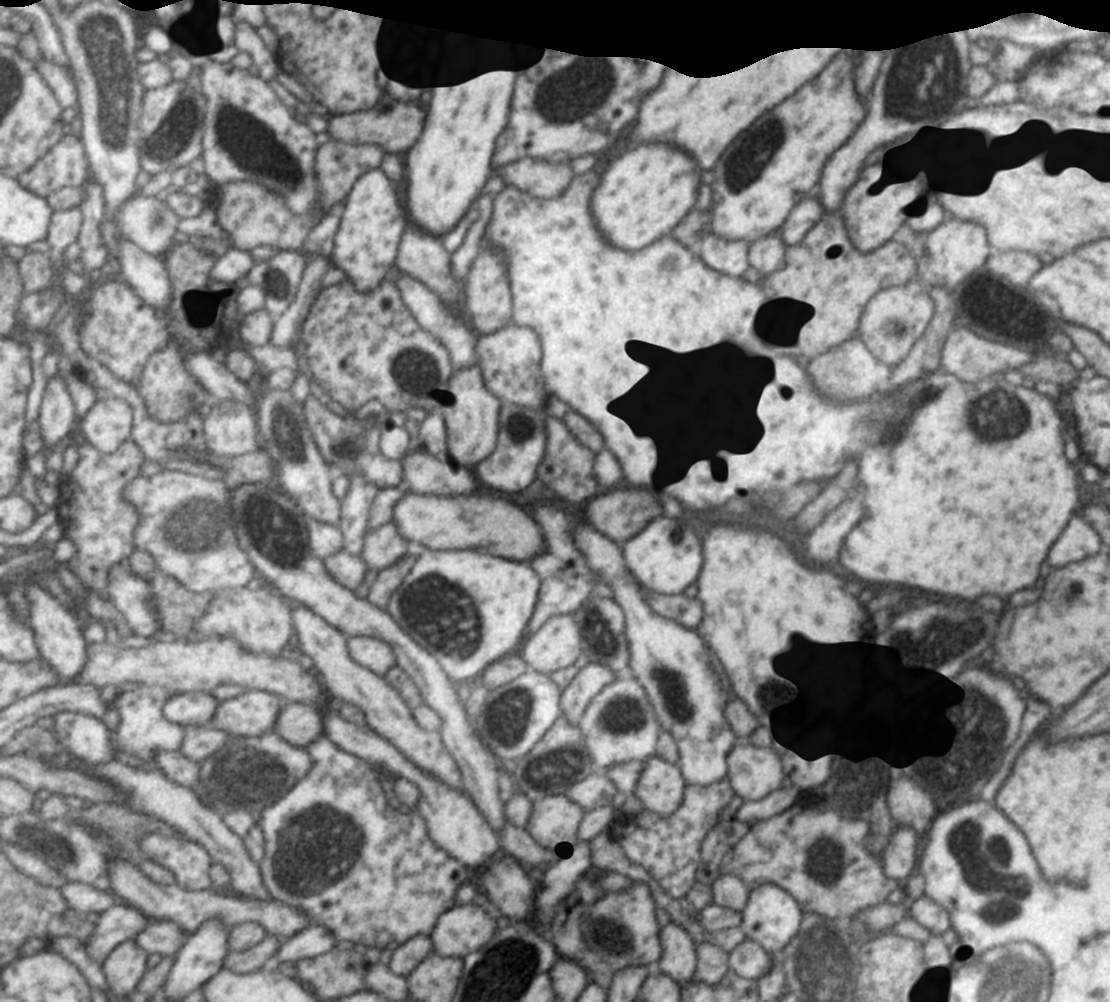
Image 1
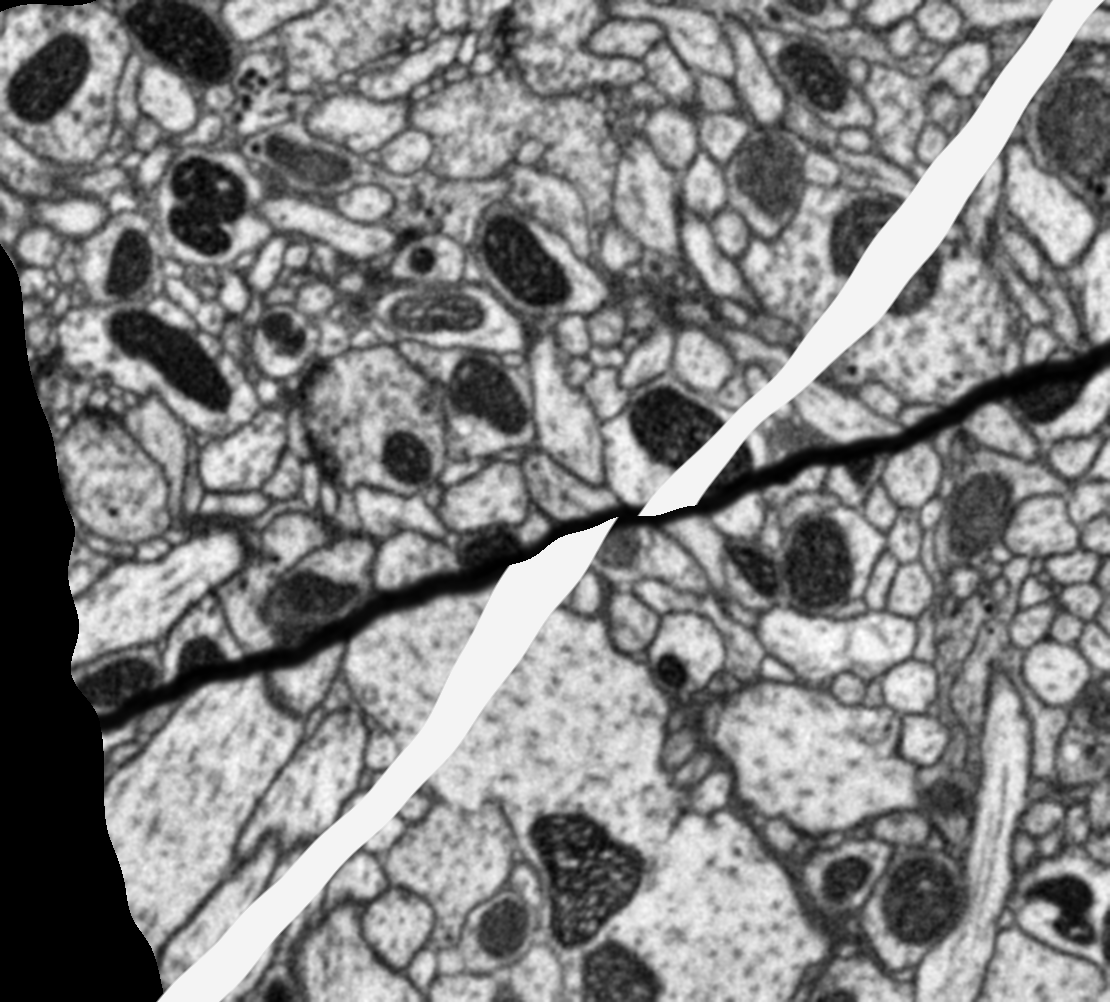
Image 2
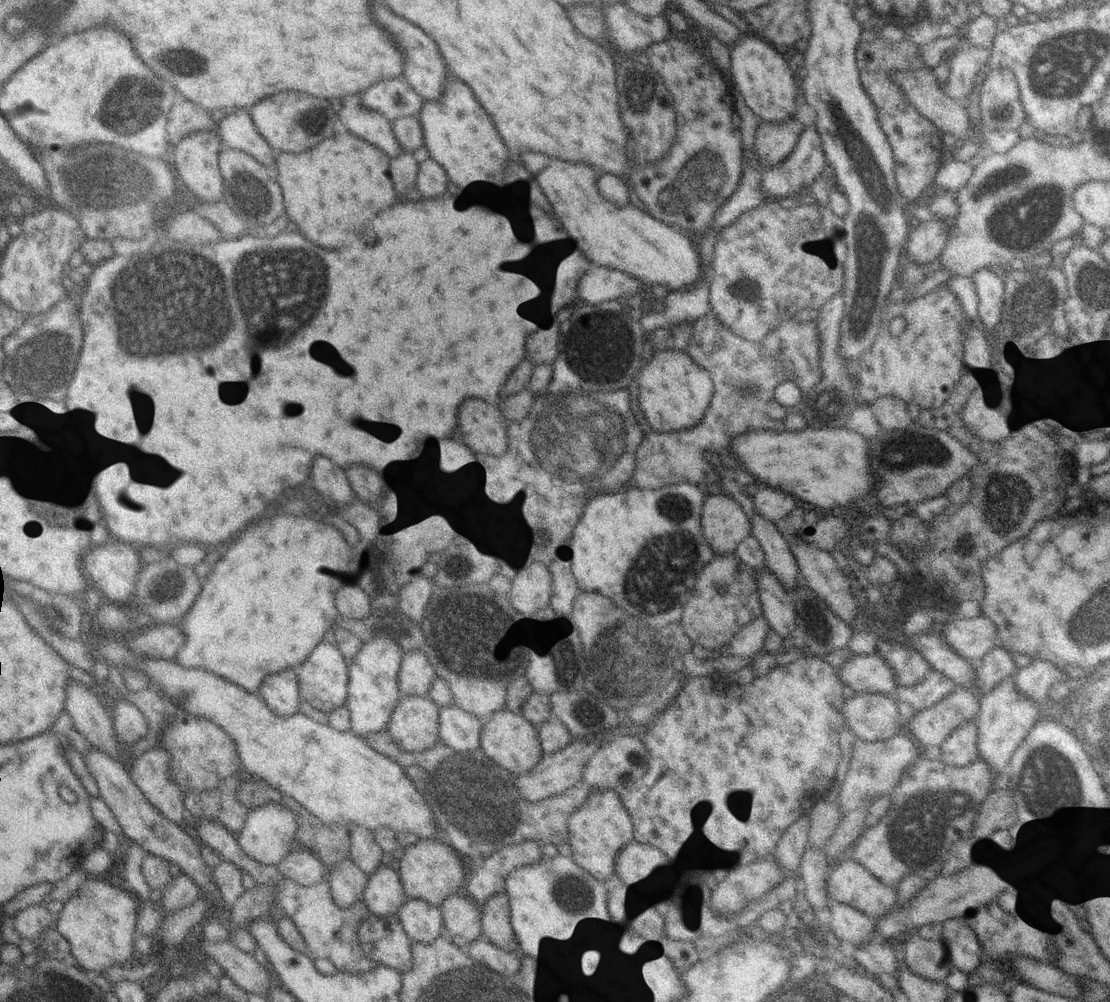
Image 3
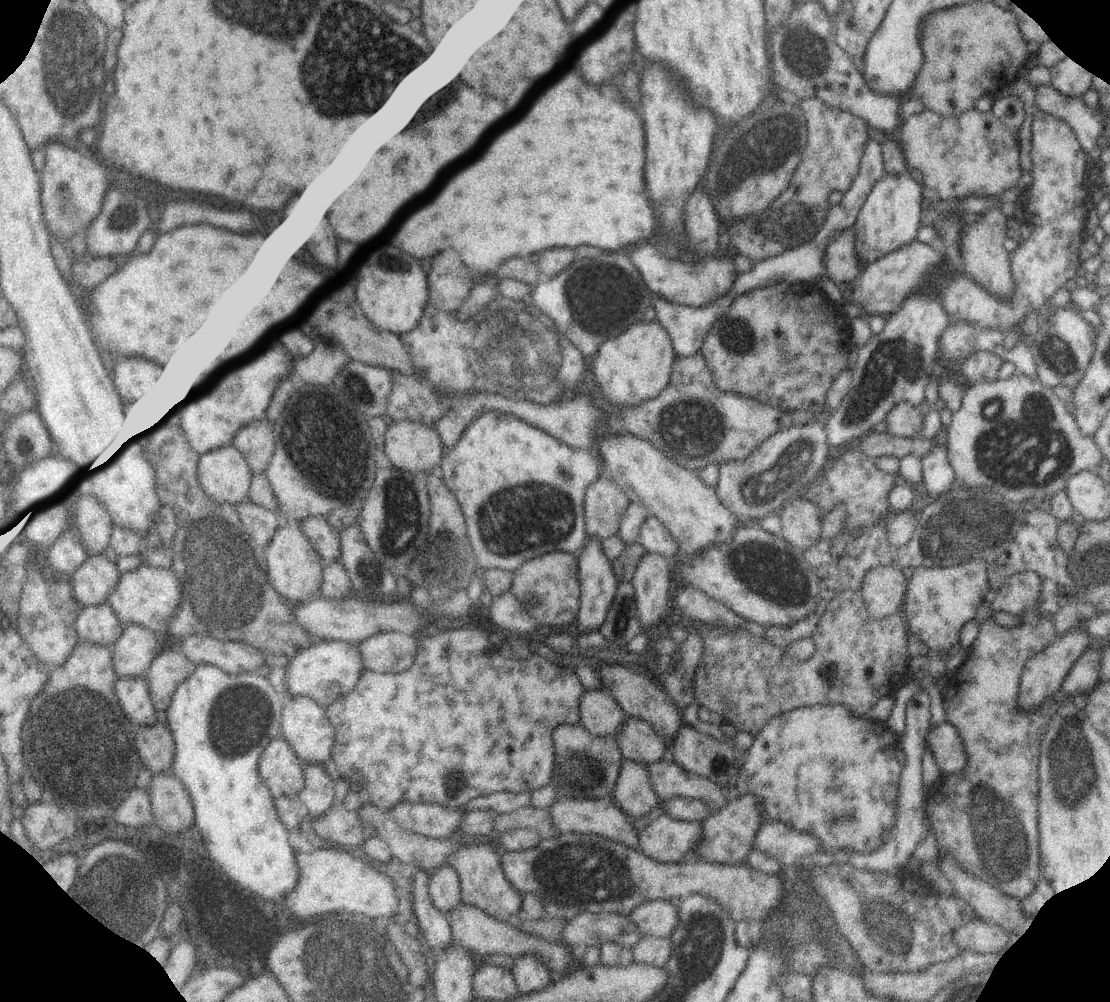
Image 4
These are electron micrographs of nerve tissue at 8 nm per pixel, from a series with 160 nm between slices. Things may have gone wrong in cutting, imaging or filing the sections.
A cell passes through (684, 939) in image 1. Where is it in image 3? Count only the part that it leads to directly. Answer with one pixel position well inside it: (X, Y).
(385, 895)

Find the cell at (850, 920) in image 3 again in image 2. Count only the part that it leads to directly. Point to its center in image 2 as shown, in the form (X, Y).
(931, 148)

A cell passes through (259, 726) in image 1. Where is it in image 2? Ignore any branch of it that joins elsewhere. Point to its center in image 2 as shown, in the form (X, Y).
(705, 190)

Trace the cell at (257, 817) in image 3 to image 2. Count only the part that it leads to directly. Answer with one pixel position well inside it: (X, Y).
(1058, 673)

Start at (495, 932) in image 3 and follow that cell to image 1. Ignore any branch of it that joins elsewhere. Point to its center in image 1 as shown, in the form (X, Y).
(567, 979)

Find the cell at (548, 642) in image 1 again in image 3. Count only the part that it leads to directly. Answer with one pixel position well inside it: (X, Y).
(532, 590)

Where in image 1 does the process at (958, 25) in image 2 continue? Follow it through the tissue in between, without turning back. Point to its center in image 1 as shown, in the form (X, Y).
(123, 969)

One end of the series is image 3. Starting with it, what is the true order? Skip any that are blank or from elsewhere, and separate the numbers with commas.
3, 4, 2, 1

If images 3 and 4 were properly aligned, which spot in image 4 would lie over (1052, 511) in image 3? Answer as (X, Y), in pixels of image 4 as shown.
(862, 706)

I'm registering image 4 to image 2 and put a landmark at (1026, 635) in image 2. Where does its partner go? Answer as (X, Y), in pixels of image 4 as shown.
(102, 488)

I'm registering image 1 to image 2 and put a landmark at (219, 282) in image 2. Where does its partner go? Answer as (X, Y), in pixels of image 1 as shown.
(207, 223)

